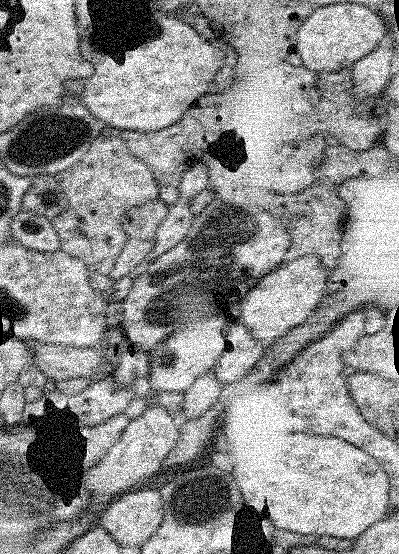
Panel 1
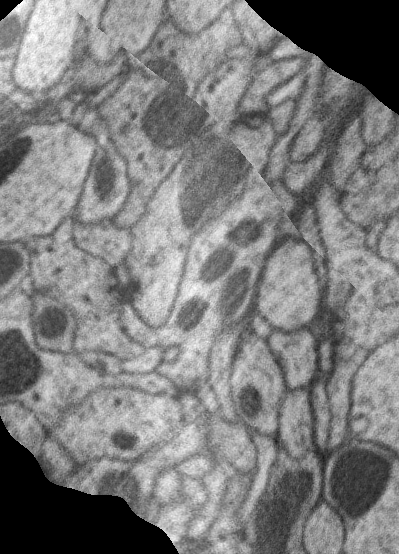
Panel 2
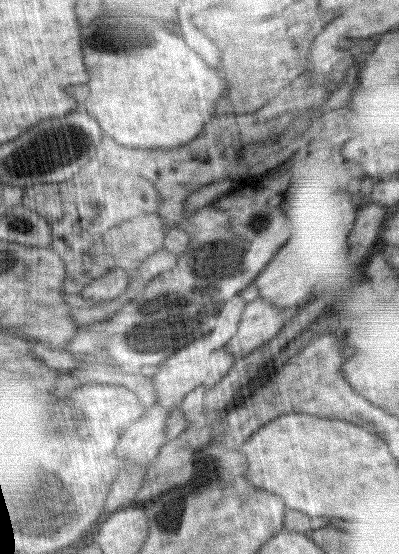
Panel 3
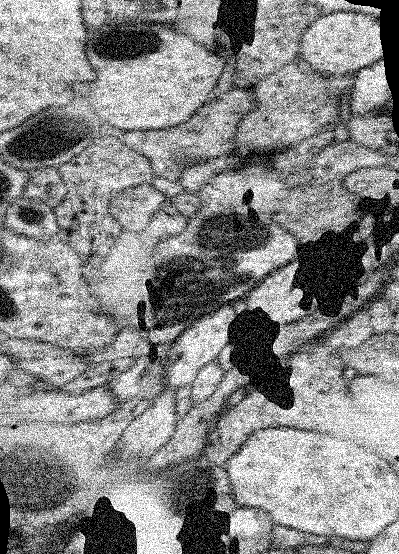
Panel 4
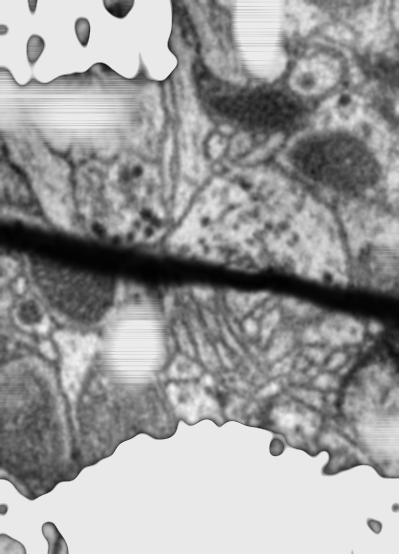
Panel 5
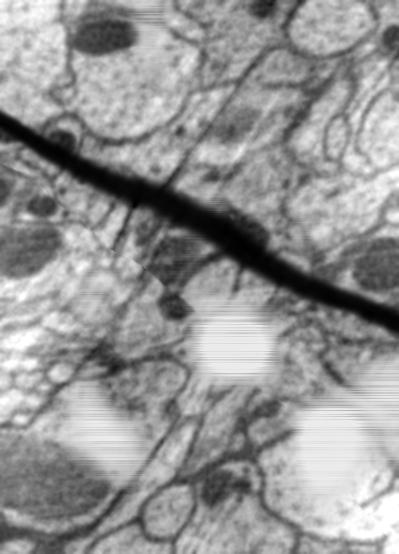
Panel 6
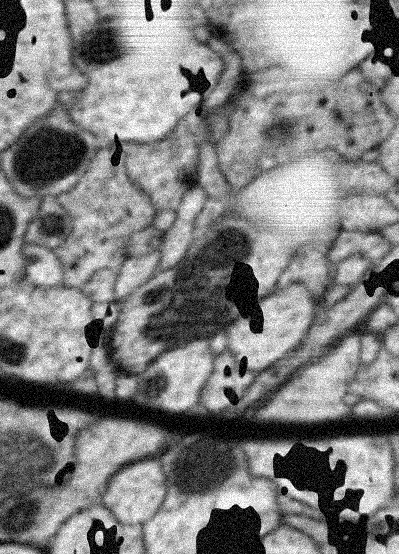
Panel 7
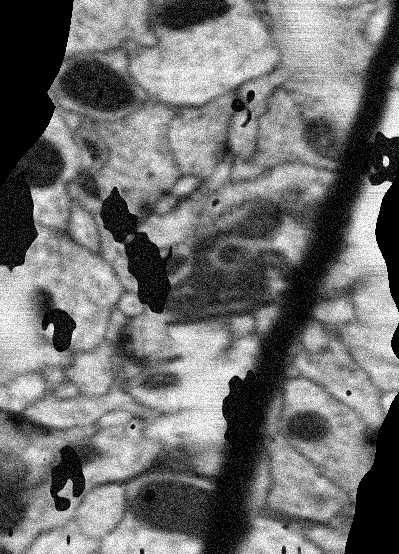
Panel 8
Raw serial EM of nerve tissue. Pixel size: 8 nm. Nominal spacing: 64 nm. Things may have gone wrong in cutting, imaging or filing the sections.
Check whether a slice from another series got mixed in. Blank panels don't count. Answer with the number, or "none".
5

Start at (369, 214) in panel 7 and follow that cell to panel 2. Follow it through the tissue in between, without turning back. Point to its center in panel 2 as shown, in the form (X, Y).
(253, 102)

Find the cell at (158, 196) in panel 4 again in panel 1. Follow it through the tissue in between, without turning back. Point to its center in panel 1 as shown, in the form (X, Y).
(140, 223)

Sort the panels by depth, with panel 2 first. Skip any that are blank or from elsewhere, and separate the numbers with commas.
2, 8, 7, 1, 4, 3, 6

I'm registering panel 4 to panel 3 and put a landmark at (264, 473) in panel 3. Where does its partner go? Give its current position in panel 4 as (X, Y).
(253, 488)

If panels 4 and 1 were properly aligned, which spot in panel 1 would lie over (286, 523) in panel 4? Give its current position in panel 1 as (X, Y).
(289, 528)

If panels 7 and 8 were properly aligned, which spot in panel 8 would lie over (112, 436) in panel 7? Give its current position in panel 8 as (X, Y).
(94, 460)

